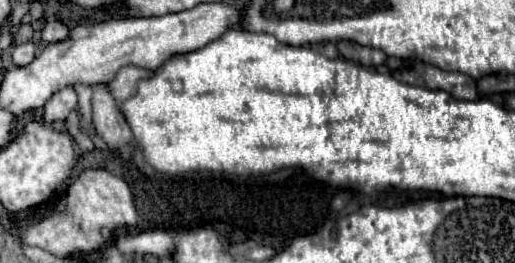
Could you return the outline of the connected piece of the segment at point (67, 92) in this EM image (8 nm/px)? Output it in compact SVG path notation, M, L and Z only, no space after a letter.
M64 88L60 92L56 92L44 106L42 110L42 118L46 122L60 122L66 120L66 116L76 108L78 104L78 96L74 92L74 88Z

